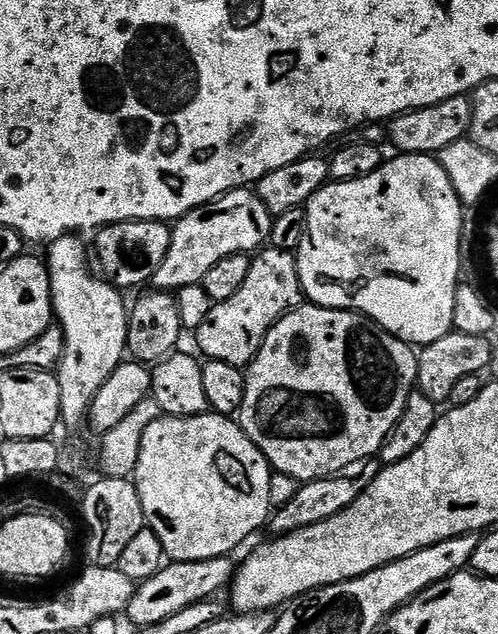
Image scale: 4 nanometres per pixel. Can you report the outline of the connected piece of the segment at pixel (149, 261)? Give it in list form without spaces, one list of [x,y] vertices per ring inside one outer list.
[[[114,222],[95,231],[94,258],[100,261],[103,277],[117,288],[151,283],[154,272],[162,268],[172,244],[173,227],[166,222]]]

